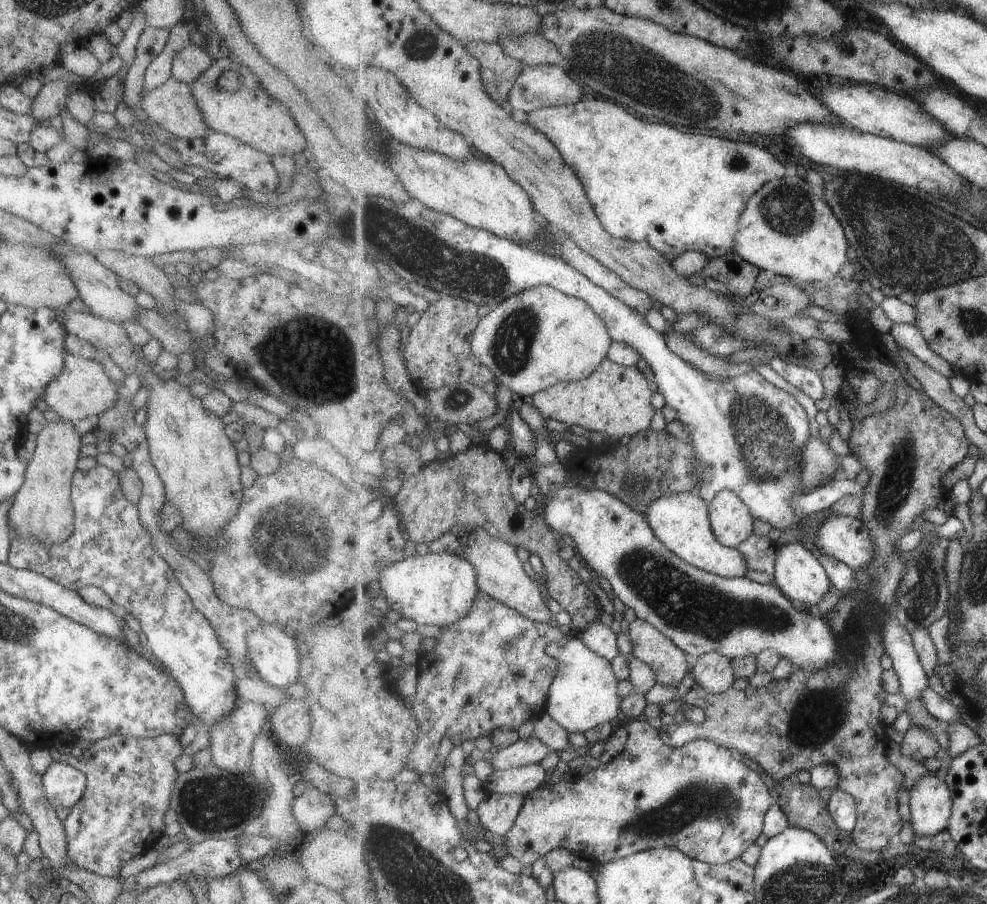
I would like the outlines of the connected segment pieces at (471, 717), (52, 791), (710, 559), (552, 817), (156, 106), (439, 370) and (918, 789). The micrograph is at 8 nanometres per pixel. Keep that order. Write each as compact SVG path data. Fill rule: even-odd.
M480 591L475 598L475 606L465 618L454 625L442 627L432 651L423 652L419 659L416 690L413 702L405 702L417 718L419 738L413 754L409 756L407 769L419 774L443 773L445 761L439 755L439 746L449 738L453 746L461 746L465 740L491 737L493 731L503 727L517 730L519 726L531 720L535 722L543 717L535 714L543 710L549 694L549 688L557 676L559 660L549 653L552 646L565 646L571 636L564 628L553 628L549 623L533 622L518 610L499 602L490 594Z
M55 761L42 773L41 780L45 796L54 808L70 809L79 802L86 785L82 772Z
M669 494L651 500L651 506L643 512L651 528L665 546L679 555L685 562L722 577L744 577L750 570L746 556L738 548L725 546L719 542L712 527L710 507L699 495Z
M647 718L632 721L628 724L627 730L629 736L625 750L619 756L613 758L609 764L600 764L596 769L580 774L576 781L564 782L561 780L553 785L545 784L526 796L526 804L523 805L522 813L519 814L515 826L504 835L504 845L508 856L513 856L524 866L531 866L533 862L537 862L539 858L545 856L551 850L566 848L572 853L579 852L579 856L589 856L588 860L595 864L611 862L644 850L671 847L680 850L689 858L699 859L710 865L720 865L741 857L747 848L755 844L755 840L761 836L761 833L764 833L767 813L776 801L771 794L771 790L769 790L769 786L763 782L763 778L754 770L751 770L747 764L744 764L739 755L707 739L697 739L682 747L671 747L661 738L660 729L653 728L647 722ZM685 758L691 758L695 762L695 766L693 768L683 766Z
M169 77L161 86L149 90L141 99L141 108L144 110L149 121L155 122L163 130L175 137L193 139L205 138L210 133L209 126L203 122L203 114L193 98L190 83L184 83Z
M447 295L429 303L418 323L411 328L407 341L399 348L399 354L421 394L465 381L483 386L496 378L494 371L484 366L472 349L472 337L481 321L479 306L464 298Z
M936 774L923 776L915 782L909 795L912 828L916 836L937 836L941 830L948 828L953 816L954 798L946 780L939 780Z

